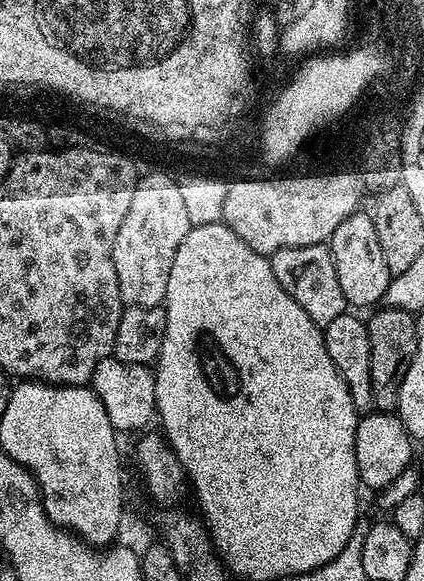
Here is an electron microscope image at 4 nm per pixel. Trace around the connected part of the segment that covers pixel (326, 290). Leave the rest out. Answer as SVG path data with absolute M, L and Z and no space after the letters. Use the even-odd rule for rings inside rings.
M308 244L296 248L280 248L280 252L269 255L270 267L280 280L280 288L312 316L312 320L320 327L326 327L336 320L336 316L347 313L344 292L340 288L340 280L336 276L336 264L332 260L332 252L326 244Z

